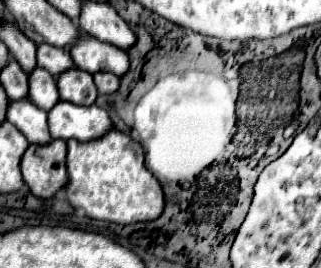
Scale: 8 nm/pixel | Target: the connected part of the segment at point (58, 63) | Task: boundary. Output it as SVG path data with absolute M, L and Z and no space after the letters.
M41 45L37 49L37 67L47 69L57 79L61 73L73 69L75 65L67 49L53 47L53 45Z

